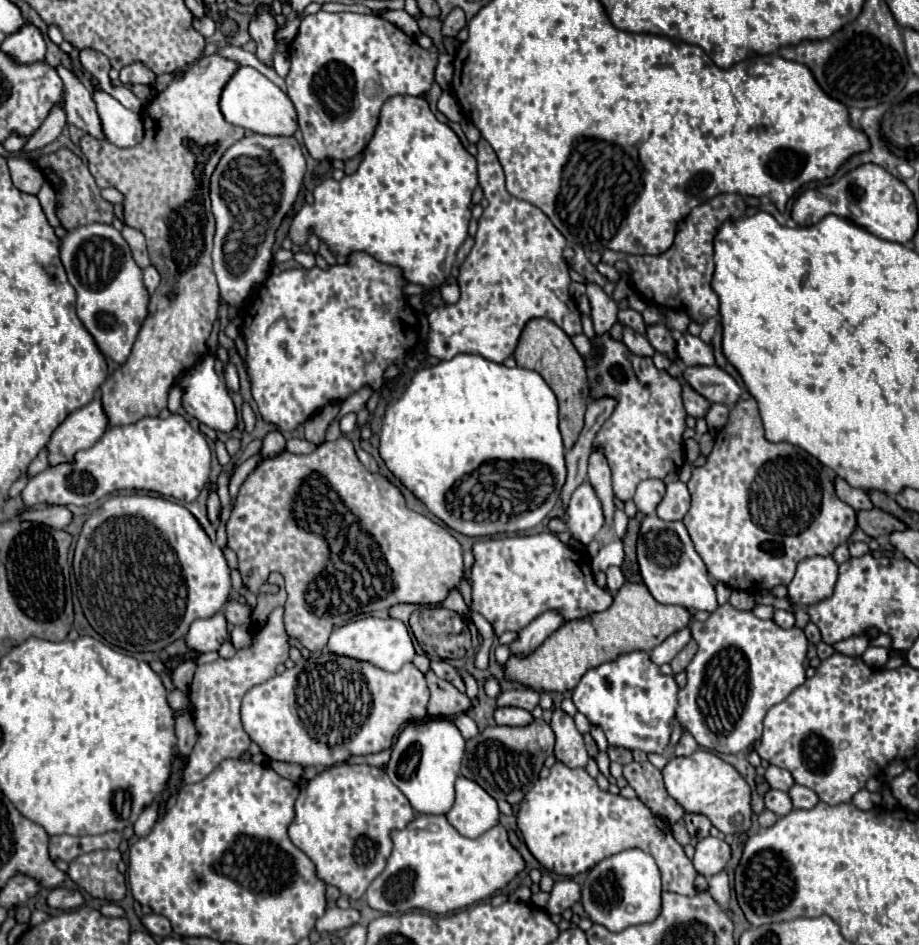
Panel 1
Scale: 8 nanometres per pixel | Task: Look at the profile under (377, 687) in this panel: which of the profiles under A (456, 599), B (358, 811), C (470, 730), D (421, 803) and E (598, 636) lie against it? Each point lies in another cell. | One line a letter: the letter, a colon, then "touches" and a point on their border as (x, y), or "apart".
A: apart
B: touches (331, 766)
C: apart
D: touches (404, 726)
E: apart

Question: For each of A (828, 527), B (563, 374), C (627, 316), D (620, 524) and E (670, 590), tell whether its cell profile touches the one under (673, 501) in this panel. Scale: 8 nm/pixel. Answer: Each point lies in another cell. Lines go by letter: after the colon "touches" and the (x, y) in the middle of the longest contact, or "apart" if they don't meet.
A: touches (690, 501)
B: apart
C: apart
D: apart
E: touches (665, 520)

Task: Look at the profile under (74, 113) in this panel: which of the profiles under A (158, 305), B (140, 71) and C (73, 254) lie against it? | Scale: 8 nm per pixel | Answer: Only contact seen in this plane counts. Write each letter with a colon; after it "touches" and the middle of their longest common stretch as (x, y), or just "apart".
A: touches (92, 135)
B: apart
C: apart

